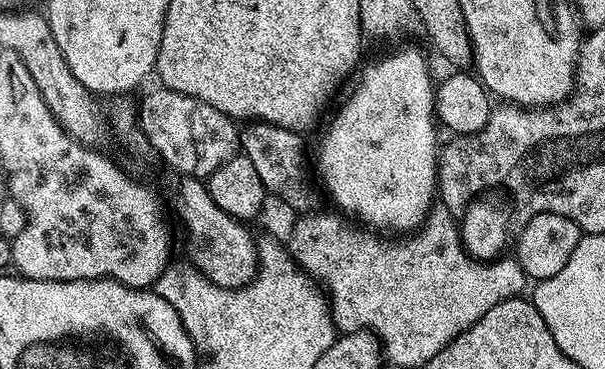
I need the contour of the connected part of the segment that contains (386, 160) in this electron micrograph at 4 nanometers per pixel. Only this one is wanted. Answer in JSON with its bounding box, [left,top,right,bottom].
[316,49,438,235]

